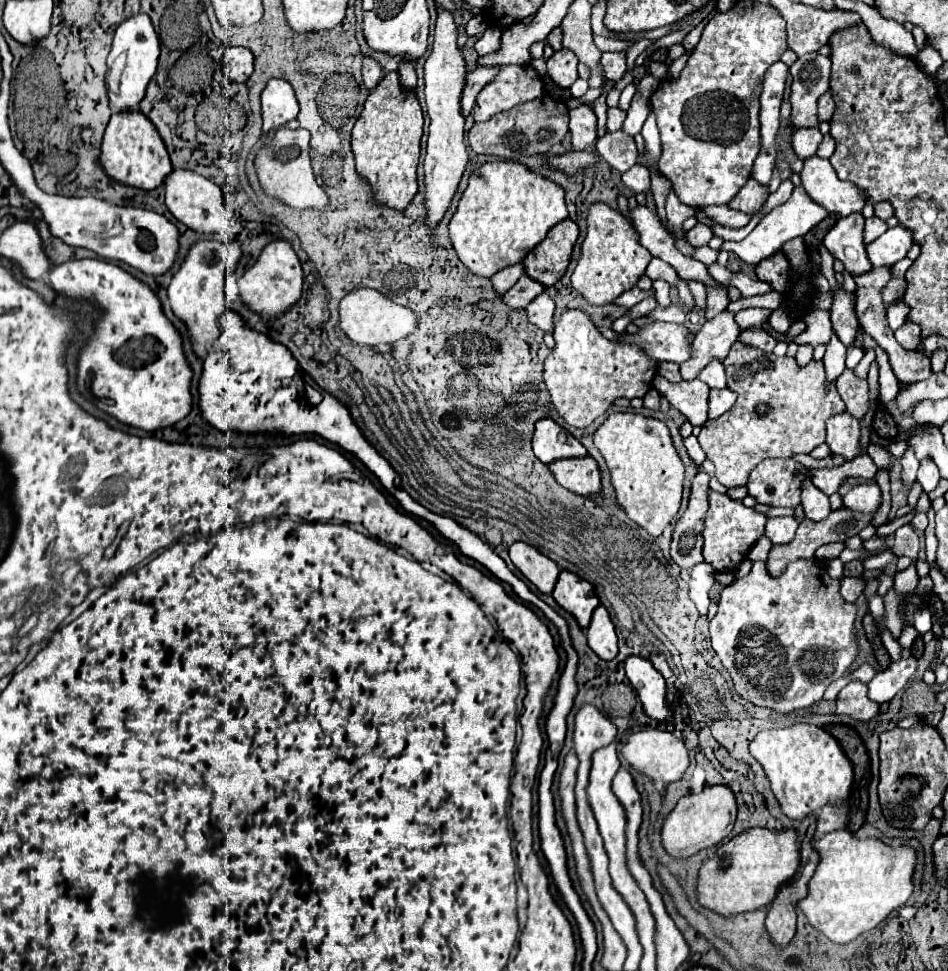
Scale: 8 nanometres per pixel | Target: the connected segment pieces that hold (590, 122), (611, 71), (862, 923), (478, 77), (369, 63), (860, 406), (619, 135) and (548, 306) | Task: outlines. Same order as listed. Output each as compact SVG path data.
M579 106L569 112L569 132L573 136L573 148L585 150L597 142L597 118L591 106Z
M603 52L601 64L603 64L603 70L605 70L605 78L621 80L621 76L627 70L625 52Z
M849 830L829 832L821 840L817 840L813 846L819 850L821 860L809 882L809 894L807 894L807 898L803 898L799 902L799 908L803 908L811 926L821 930L829 940L833 940L837 944L851 942L859 934L879 926L893 910L905 906L909 902L909 898L913 896L913 890L915 890L913 872L915 872L915 864L917 864L917 852L913 846L909 846L909 844L889 846L879 838L861 840L855 834L851 834Z
M477 66L475 70L467 72L467 86L463 90L463 98L461 98L461 108L463 108L463 114L467 116L471 110L473 110L473 104L475 104L475 98L477 94L491 82L495 80L495 76L501 72L503 66Z
M371 56L363 58L363 80L365 80L367 90L373 90L379 84L381 76L383 76L383 70L381 70L379 62L375 58L371 58Z
M845 368L845 372L837 378L837 390L847 406L847 412L855 418L863 418L869 408L867 380L859 380L857 376L853 376L853 370Z
M623 130L607 132L603 138L599 138L597 152L619 172L629 170L639 158L633 136L625 134Z
M547 292L539 294L527 308L527 318L531 324L541 328L545 334L553 332L553 312L555 312L555 302L549 298Z

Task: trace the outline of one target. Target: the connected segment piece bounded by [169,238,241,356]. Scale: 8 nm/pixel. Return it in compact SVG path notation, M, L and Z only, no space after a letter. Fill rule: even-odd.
M203 238L193 242L183 264L173 274L173 280L169 284L169 300L175 316L187 324L195 344L195 352L199 356L205 356L209 346L219 338L219 316L221 310L225 310L225 292L223 292L225 276L237 268L239 258L241 258L239 242L231 246L215 238L213 240Z

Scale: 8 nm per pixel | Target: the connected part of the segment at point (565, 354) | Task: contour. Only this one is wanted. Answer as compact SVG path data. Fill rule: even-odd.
M565 310L555 322L555 348L545 360L545 384L551 394L551 402L569 426L585 428L595 418L605 414L615 398L643 396L657 374L657 362L653 362L635 344L607 340L591 318L581 310Z

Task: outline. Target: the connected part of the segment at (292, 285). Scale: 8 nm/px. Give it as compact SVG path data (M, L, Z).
M285 238L271 240L259 254L257 262L237 280L239 296L245 304L249 304L255 312L261 312L265 318L277 318L289 306L293 306L302 293L305 276L301 270L301 262L291 248L291 242Z

